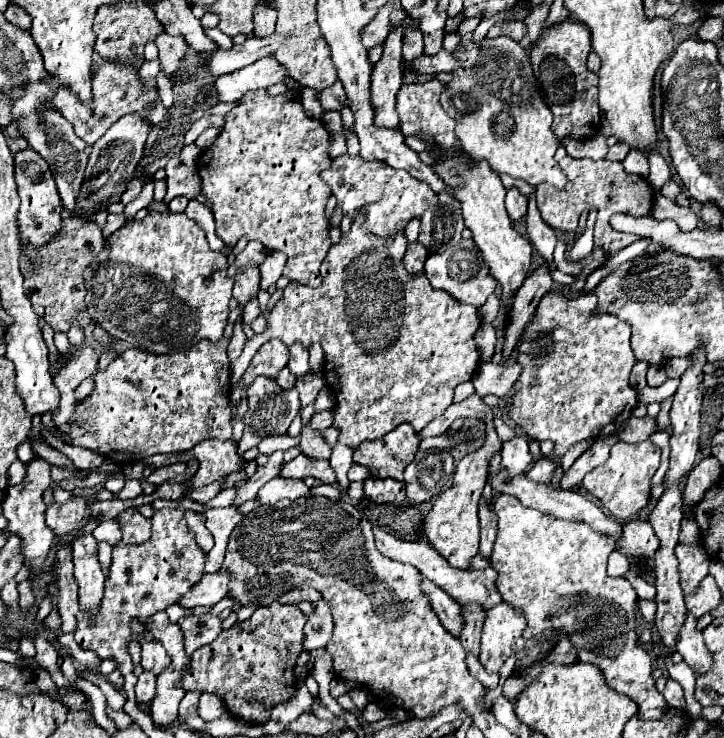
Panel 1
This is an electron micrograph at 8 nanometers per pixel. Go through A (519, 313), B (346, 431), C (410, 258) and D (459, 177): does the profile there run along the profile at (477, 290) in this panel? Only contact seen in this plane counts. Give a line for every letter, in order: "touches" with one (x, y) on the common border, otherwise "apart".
A: apart
B: touches (448, 293)
C: touches (424, 264)
D: touches (484, 261)

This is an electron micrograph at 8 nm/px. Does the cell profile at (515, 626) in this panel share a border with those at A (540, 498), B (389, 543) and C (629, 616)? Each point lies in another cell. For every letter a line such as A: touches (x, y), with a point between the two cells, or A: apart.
A: apart
B: touches (493, 606)
C: touches (521, 613)

